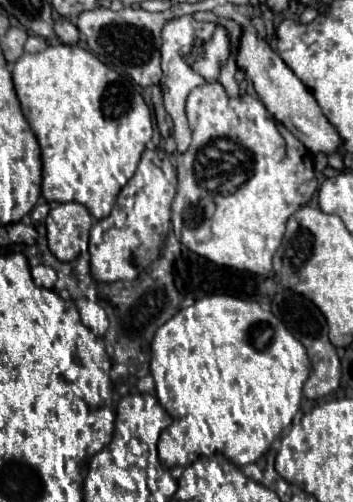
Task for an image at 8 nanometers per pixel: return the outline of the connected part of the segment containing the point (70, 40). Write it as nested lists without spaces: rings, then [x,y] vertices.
[[[61,16],[55,18],[55,34],[57,34],[57,38],[63,44],[69,44],[69,46],[79,42],[79,30],[77,30],[77,26],[73,22],[61,18]]]

